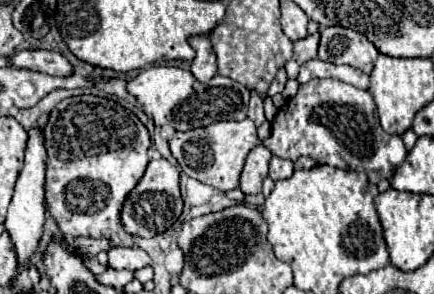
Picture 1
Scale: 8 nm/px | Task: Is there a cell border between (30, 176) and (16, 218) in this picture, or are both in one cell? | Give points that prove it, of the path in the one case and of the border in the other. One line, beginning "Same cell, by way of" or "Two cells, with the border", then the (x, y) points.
Same cell, by way of (25, 197)

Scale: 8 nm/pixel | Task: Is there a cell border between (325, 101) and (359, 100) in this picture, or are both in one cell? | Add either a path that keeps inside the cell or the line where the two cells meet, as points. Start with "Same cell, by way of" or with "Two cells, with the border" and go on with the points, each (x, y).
Same cell, by way of (341, 91)

